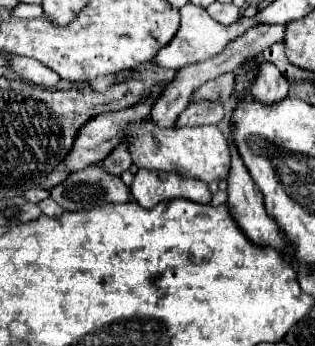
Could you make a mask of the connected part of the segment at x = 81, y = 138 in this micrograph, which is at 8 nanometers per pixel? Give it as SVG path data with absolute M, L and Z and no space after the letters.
M143 99L141 103L129 109L105 113L89 119L79 129L75 143L63 161L65 169L73 173L93 163L101 163L101 159L105 159L105 155L109 155L109 151L121 143L121 127L125 127L129 119L145 119L151 107L153 107L153 101Z

